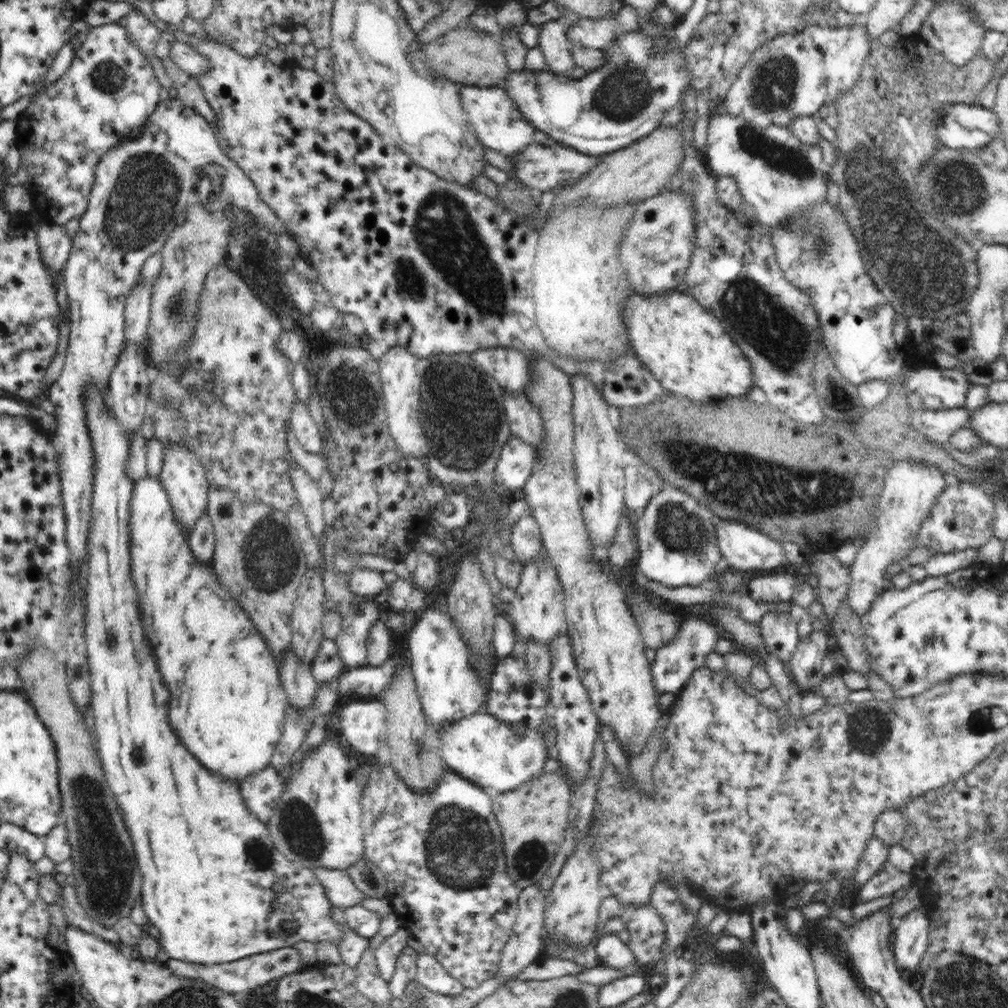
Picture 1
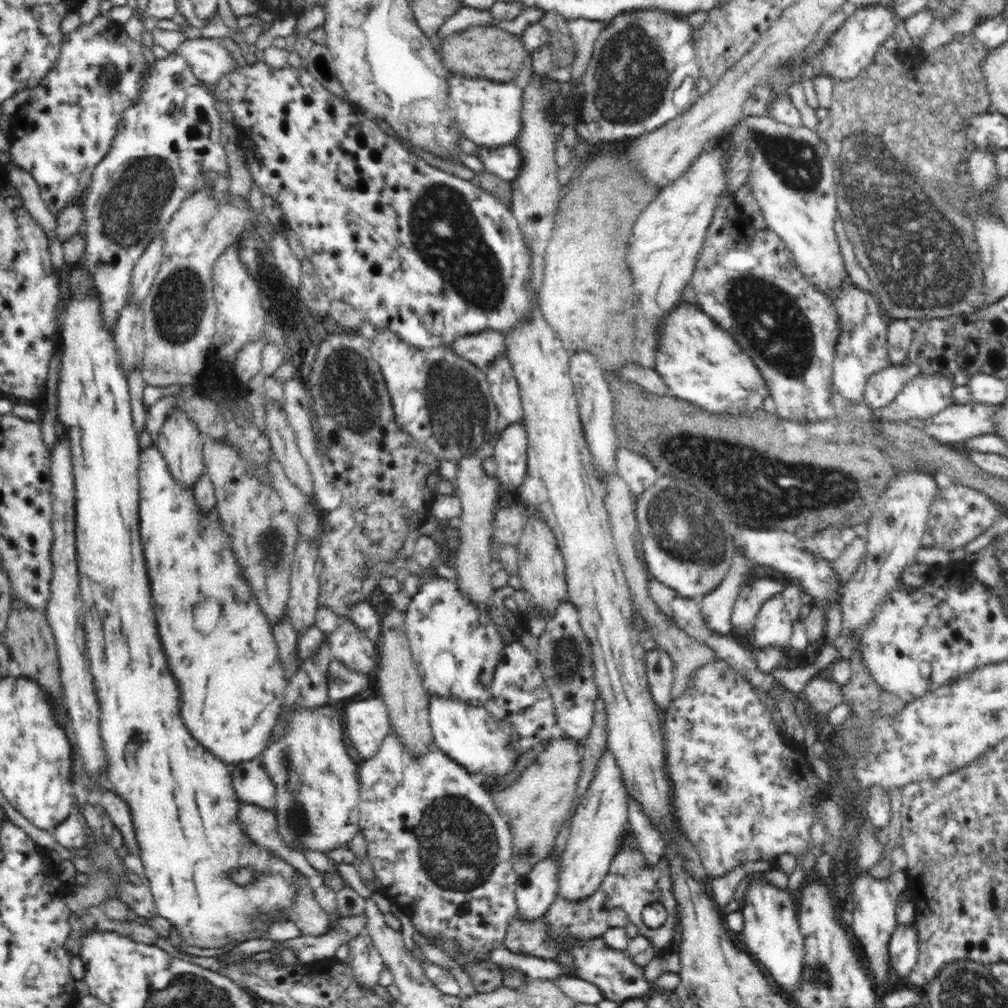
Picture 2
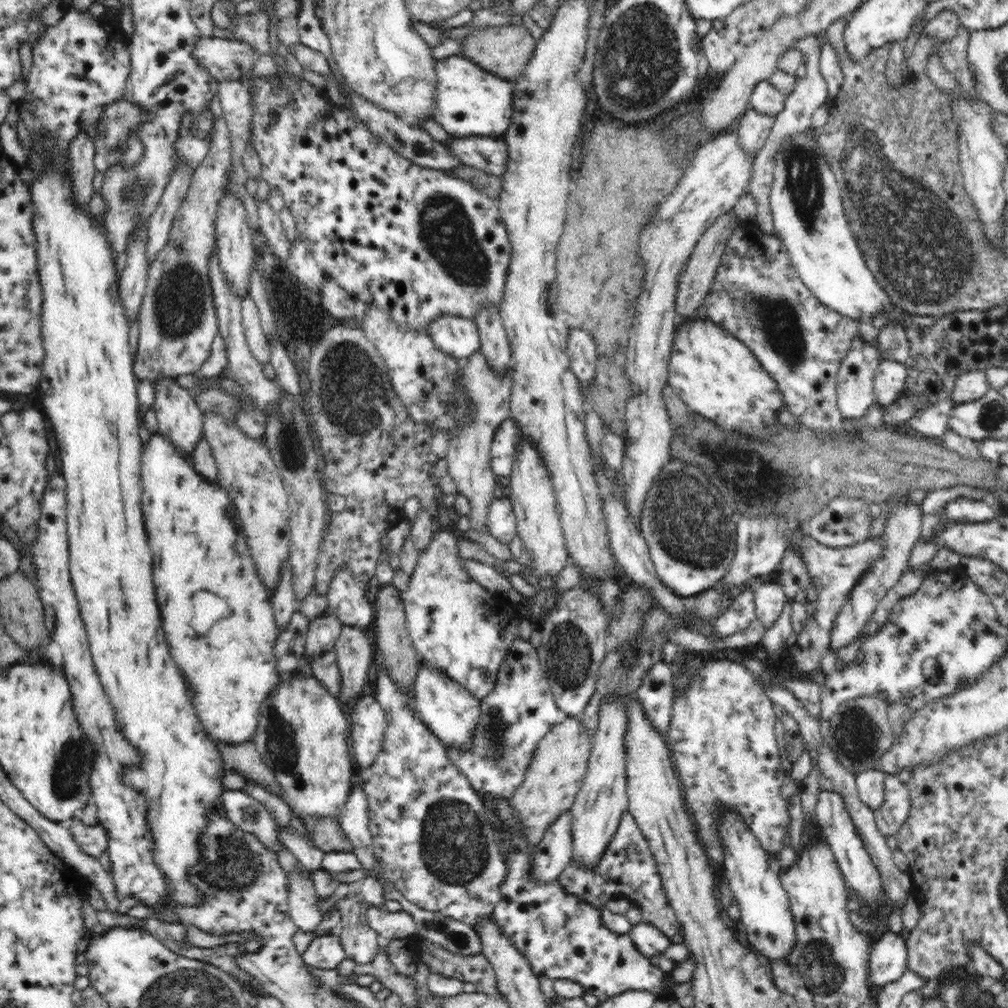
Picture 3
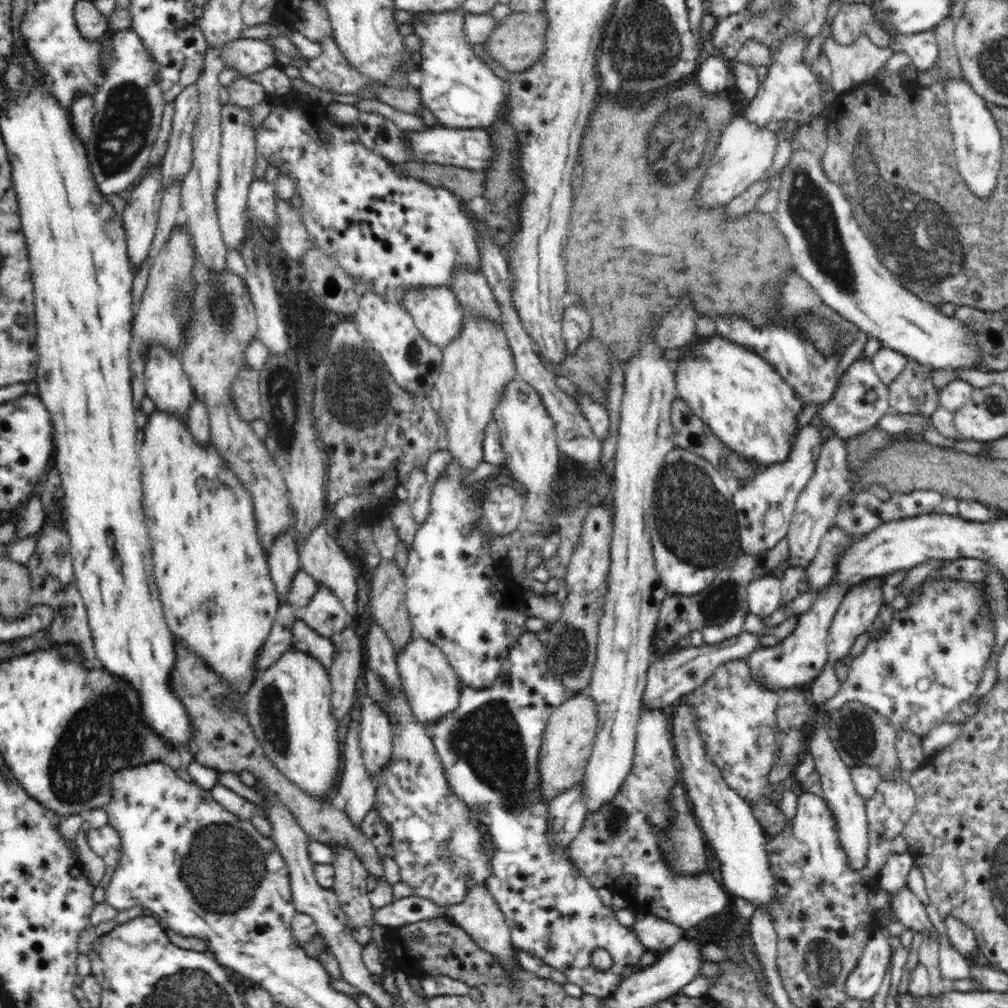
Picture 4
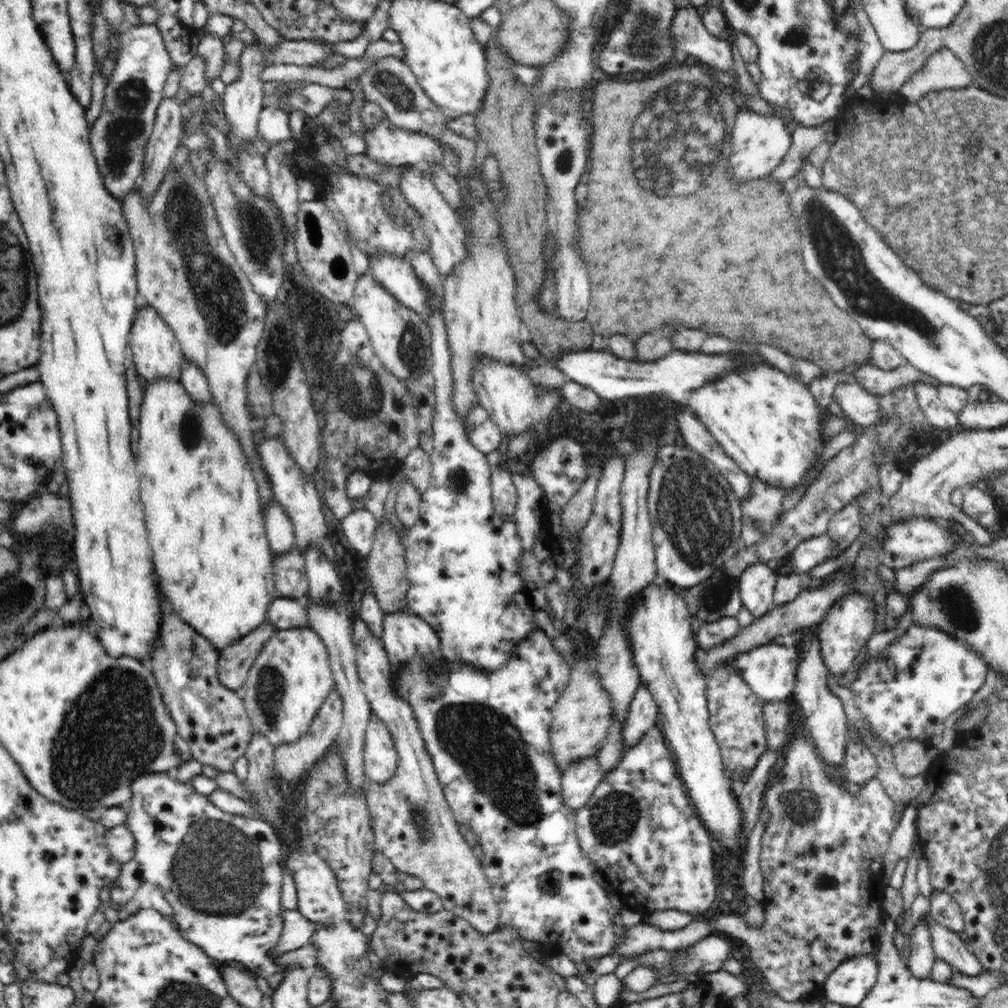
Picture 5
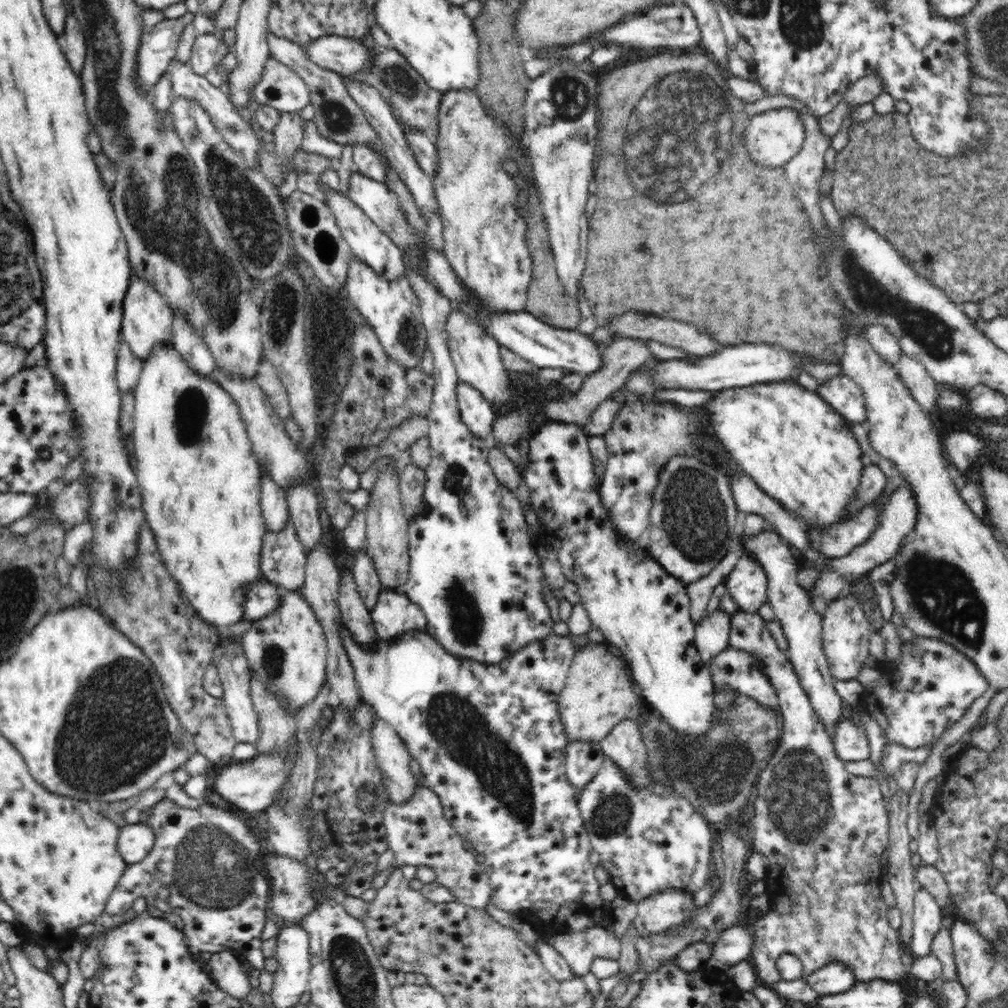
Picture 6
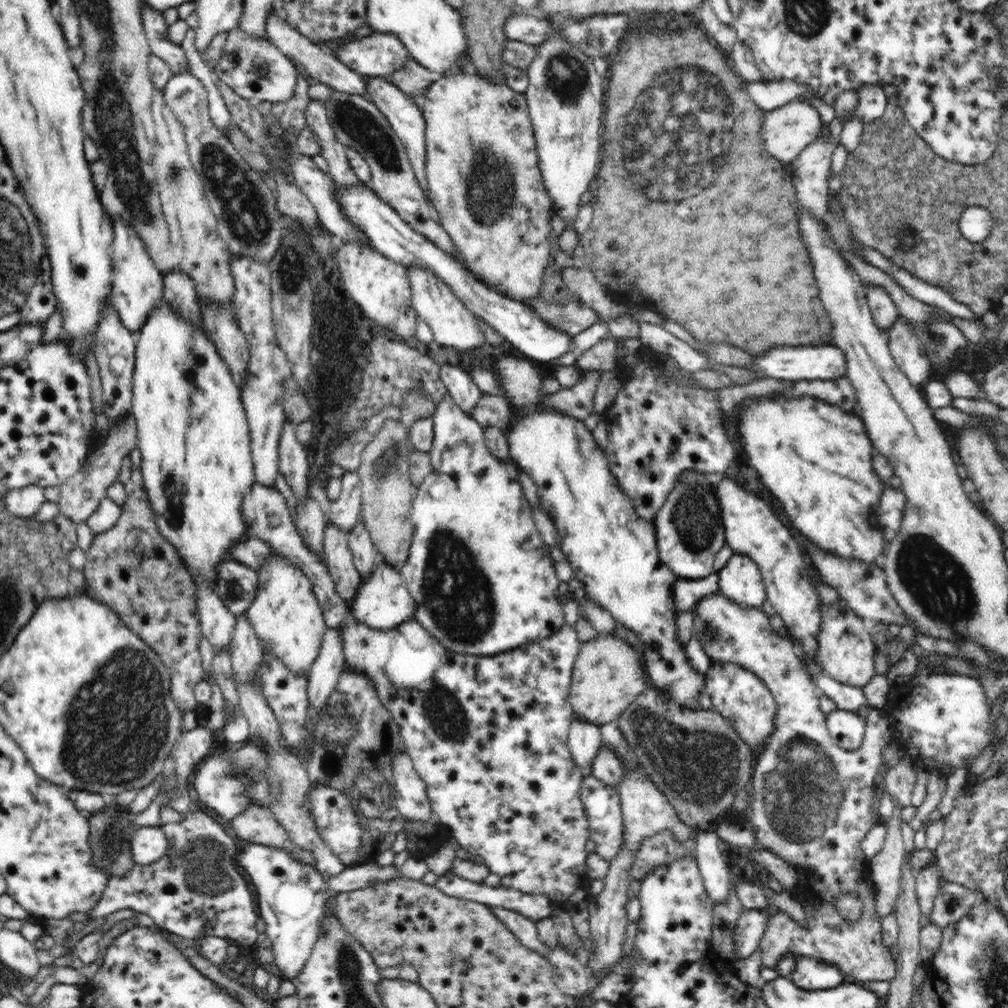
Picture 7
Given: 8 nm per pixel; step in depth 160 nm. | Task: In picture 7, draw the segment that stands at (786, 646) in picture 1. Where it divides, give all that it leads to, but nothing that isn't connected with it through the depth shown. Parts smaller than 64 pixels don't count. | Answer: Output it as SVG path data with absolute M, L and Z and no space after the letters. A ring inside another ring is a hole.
M733 553L718 572L719 590L734 602L760 608L767 592L758 565L746 555Z

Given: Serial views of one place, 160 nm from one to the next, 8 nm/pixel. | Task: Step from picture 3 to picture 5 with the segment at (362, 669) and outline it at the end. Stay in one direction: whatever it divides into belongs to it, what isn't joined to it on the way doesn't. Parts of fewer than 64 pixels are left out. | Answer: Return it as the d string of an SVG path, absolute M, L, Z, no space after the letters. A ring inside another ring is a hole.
M332 689L326 697L325 704L322 704L318 715L311 725L309 734L290 745L281 745L278 749L274 748L274 762L278 779L282 782L296 782L305 772L311 770L316 762L328 752L328 748L336 742L340 728L343 724L343 701L342 695Z

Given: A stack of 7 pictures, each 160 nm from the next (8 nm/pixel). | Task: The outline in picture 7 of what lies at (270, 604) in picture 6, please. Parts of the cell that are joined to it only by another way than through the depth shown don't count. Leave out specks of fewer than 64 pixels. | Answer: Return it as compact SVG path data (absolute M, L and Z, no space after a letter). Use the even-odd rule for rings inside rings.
M224 560L216 566L218 582L216 593L236 616L247 614L252 600L256 598L258 573L238 560Z

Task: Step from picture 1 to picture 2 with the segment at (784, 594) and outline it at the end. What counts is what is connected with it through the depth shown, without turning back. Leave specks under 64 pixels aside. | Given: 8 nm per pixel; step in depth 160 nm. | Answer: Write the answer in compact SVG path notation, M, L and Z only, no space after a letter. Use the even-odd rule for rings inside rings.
M768 578L746 582L746 585L741 588L732 610L731 634L739 637L752 630L762 604L776 594L781 595L784 588L786 588L784 583L774 579L768 580Z

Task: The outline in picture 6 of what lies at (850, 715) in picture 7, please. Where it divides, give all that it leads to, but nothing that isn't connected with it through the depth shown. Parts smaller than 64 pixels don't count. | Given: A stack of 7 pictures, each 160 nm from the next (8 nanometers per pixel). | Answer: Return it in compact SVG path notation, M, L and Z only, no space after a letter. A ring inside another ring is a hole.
M842 720L836 725L832 737L835 752L843 761L860 762L870 758L870 746L864 730L850 720Z

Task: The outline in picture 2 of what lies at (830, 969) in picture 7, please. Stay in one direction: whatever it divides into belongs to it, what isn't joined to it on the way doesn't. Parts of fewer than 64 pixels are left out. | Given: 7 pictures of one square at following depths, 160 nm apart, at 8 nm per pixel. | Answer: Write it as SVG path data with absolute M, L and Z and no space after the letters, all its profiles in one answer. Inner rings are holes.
M914 922L897 925L888 942L888 953L892 974L908 977L918 960L918 929Z

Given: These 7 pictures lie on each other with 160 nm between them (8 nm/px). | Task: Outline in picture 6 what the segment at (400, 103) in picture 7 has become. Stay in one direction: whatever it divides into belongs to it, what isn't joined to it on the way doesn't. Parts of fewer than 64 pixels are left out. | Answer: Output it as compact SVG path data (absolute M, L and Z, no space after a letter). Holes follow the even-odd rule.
M409 128L403 130L408 147L414 153L416 164L420 166L424 174L429 177L434 176L438 168L438 151L436 151L435 141L421 130L409 130Z

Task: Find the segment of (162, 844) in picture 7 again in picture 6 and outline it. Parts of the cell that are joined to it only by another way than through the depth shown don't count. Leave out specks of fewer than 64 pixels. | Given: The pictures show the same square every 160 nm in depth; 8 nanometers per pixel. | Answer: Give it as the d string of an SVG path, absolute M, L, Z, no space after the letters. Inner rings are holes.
M127 824L119 829L118 851L127 864L137 863L148 856L154 842L156 837L146 824Z

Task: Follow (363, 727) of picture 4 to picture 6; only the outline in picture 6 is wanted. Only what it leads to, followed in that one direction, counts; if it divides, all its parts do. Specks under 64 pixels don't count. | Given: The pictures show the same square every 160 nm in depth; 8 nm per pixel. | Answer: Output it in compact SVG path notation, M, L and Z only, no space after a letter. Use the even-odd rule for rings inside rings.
M379 718L372 725L372 739L374 755L376 762L378 762L378 769L382 774L382 783L388 790L389 800L394 801L394 803L406 802L418 788L419 776L414 775L413 758L408 753L405 743L394 731L393 726Z

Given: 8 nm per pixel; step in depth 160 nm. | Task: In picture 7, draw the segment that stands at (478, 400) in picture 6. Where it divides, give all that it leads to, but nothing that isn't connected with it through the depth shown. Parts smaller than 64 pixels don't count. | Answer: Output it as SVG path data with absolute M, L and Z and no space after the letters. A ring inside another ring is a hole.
M448 362L439 366L441 366L440 377L446 385L448 396L454 399L464 413L472 414L482 392L472 381L471 374L462 365L453 366Z

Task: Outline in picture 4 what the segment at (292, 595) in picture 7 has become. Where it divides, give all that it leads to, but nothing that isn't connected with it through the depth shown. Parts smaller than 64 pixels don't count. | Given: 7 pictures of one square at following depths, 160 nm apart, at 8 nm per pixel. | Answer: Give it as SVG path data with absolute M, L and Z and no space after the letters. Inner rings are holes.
M290 646L282 658L266 668L256 673L255 680L252 682L251 686L247 688L247 692L244 696L245 700L245 716L249 721L252 728L254 736L258 739L258 743L262 746L264 750L264 755L273 762L273 766L290 782L302 789L308 796L314 799L321 799L324 796L328 796L330 790L336 788L336 782L338 782L338 774L340 774L340 767L343 766L342 754L340 753L340 738L338 738L338 724L337 720L334 719L332 704L330 700L330 694L332 692L332 685L330 680L330 675L328 669L324 668L322 662L318 662L315 658L312 658L309 654L298 650L296 646Z

